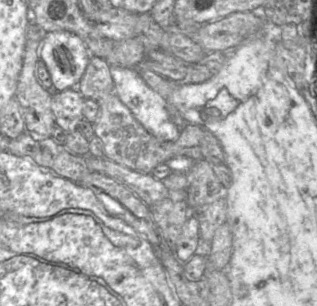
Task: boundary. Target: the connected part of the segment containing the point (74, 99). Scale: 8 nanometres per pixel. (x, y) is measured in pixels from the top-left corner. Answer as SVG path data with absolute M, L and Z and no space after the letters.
M77 87L53 94L51 107L55 124L68 133L76 130L79 122L84 118L83 103L84 97L77 90Z

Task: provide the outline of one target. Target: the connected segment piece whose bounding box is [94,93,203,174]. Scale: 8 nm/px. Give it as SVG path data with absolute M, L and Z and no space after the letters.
M108 94L98 101L99 116L94 123L94 135L97 136L104 147L104 157L121 166L129 168L134 171L150 174L151 171L159 164L165 163L167 160L176 156L185 156L194 161L203 159L201 152L201 138L203 128L195 124L185 124L180 129L180 134L175 141L161 141L150 134L133 116L130 109L123 104L120 98L115 94Z

